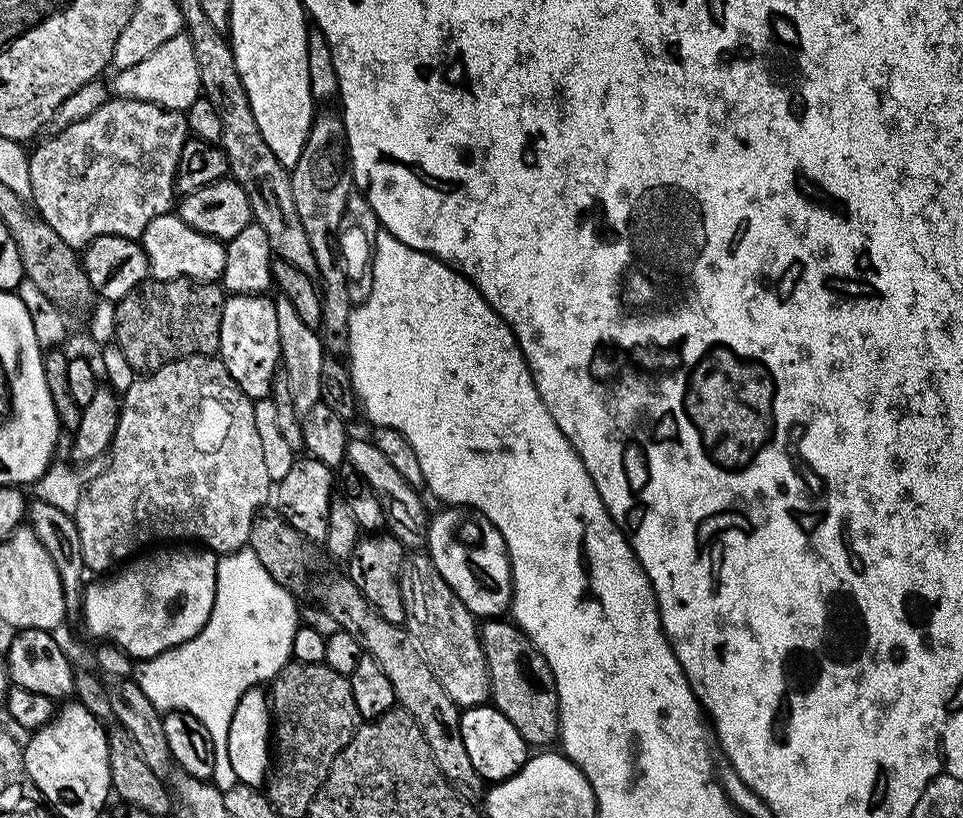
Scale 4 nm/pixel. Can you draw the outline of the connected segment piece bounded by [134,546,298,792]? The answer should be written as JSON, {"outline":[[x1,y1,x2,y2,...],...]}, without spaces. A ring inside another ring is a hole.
{"outline":[[250,547,221,555,216,562,214,610,210,610,206,626,202,626,198,635,182,642,177,648,166,650,149,660,141,660,135,665,136,684,142,686,142,694,146,694,146,698,150,698,150,702,154,702,161,713,189,712,198,718,198,722,202,722,202,726,206,726,206,730,210,730,210,738,214,741,214,774,211,783,221,792,230,790,230,786,238,782,234,766,230,766,228,753,230,718,234,718,234,706,238,706,246,690,267,685,292,660,294,634,298,627,295,599,297,597,291,591,271,577]]}

